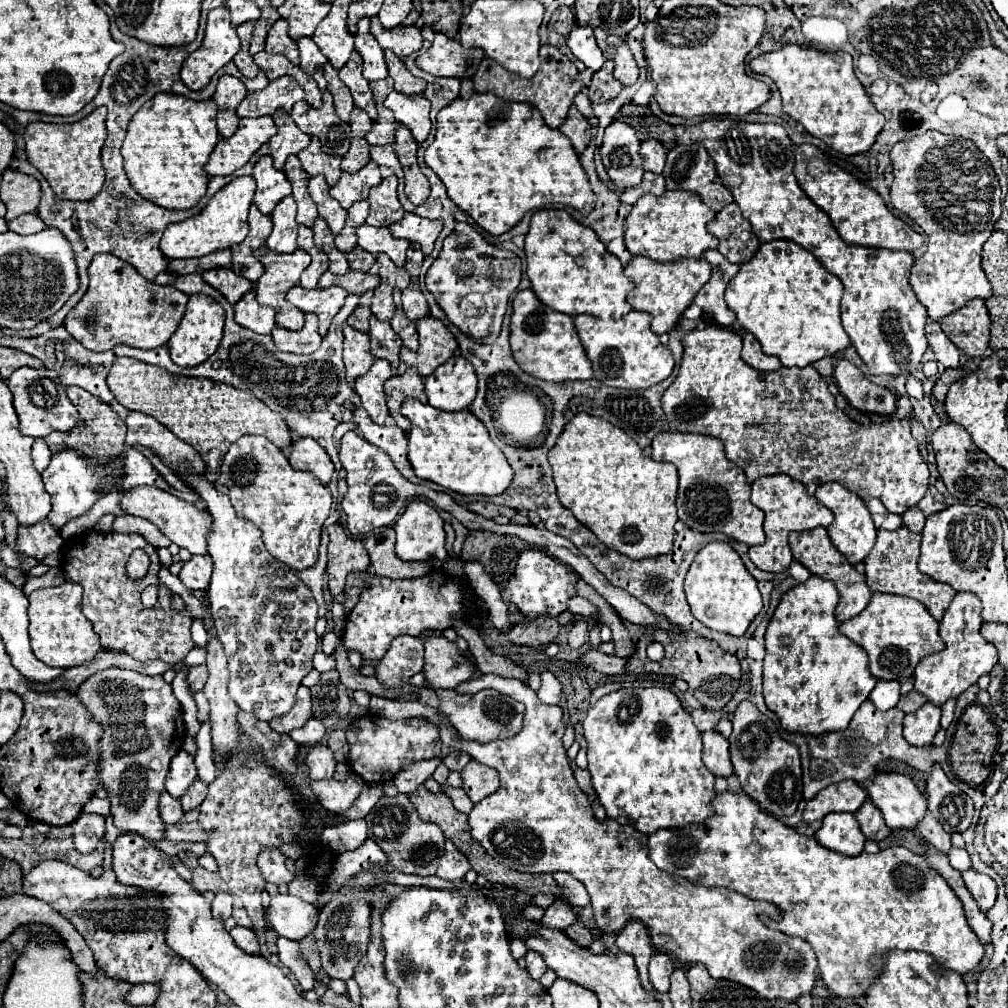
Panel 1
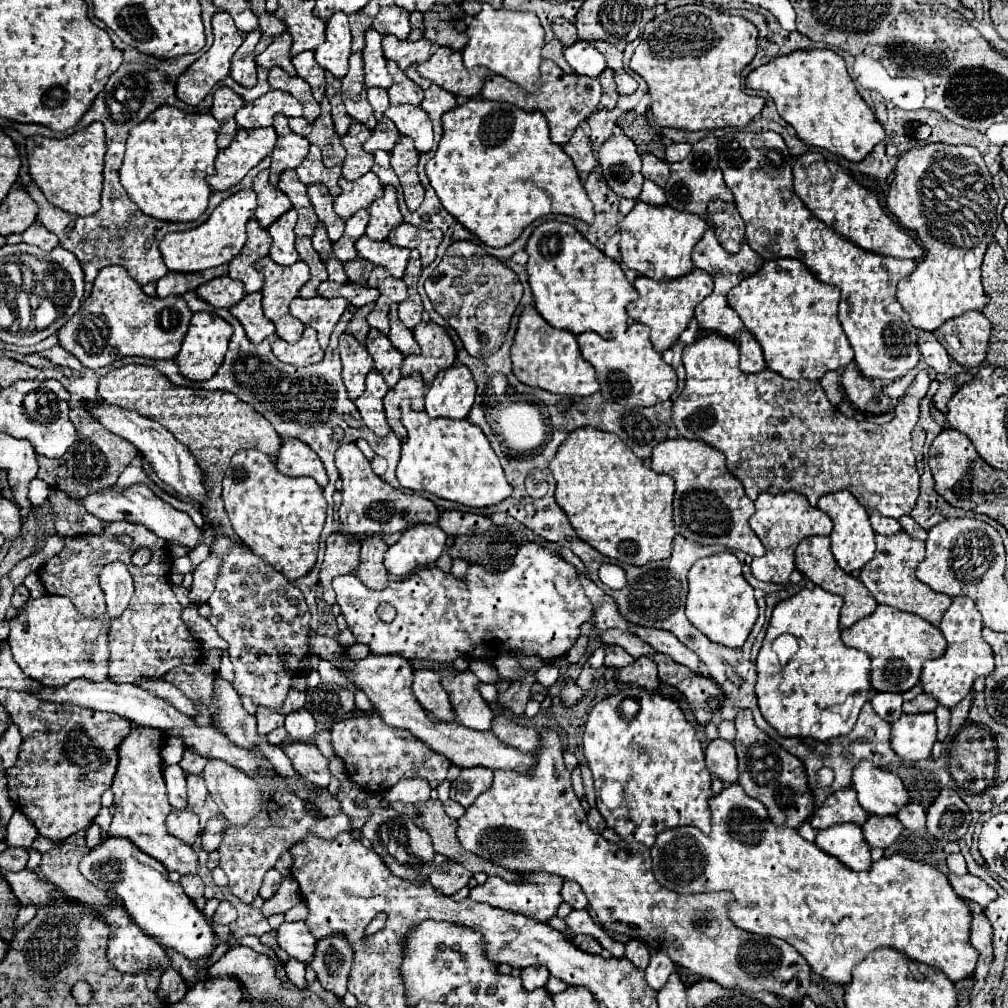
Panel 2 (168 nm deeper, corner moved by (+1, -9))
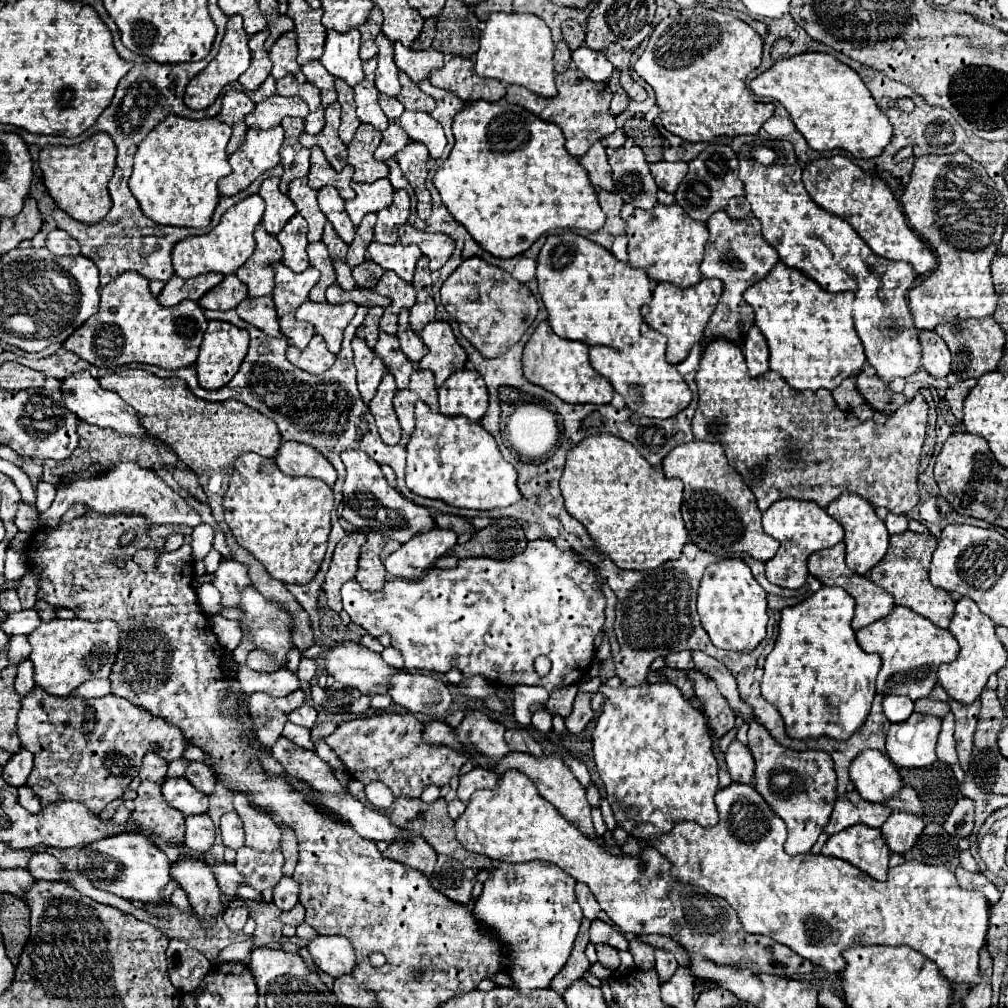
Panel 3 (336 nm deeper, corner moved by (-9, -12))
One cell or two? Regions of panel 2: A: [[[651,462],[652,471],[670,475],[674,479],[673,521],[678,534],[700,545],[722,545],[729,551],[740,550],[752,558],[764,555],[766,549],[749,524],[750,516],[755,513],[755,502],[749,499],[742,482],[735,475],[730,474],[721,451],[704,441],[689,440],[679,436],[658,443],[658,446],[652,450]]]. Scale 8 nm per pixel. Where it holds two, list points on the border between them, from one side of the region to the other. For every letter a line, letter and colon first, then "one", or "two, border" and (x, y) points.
A: one

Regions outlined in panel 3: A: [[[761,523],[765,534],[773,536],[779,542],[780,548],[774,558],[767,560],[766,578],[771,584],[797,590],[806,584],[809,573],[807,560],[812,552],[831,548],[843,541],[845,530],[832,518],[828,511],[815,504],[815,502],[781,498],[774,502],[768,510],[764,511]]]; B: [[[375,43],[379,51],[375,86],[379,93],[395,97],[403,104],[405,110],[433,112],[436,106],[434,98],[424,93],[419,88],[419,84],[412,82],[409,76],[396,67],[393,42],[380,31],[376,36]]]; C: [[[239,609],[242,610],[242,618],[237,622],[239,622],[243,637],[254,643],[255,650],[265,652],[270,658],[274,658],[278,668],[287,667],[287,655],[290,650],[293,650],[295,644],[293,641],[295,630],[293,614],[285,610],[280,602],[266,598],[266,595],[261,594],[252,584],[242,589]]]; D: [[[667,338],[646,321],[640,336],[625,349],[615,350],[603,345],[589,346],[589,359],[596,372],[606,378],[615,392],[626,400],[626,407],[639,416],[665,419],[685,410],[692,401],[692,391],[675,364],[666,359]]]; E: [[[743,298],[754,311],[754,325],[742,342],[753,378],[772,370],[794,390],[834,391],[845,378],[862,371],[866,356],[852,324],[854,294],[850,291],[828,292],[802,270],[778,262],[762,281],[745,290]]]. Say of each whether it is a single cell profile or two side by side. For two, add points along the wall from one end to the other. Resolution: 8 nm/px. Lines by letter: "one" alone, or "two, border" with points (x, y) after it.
A: one
B: two, border (399, 71), (400, 91), (395, 97)
C: one
D: one
E: two, border (754, 325), (759, 329), (768, 348), (769, 369)

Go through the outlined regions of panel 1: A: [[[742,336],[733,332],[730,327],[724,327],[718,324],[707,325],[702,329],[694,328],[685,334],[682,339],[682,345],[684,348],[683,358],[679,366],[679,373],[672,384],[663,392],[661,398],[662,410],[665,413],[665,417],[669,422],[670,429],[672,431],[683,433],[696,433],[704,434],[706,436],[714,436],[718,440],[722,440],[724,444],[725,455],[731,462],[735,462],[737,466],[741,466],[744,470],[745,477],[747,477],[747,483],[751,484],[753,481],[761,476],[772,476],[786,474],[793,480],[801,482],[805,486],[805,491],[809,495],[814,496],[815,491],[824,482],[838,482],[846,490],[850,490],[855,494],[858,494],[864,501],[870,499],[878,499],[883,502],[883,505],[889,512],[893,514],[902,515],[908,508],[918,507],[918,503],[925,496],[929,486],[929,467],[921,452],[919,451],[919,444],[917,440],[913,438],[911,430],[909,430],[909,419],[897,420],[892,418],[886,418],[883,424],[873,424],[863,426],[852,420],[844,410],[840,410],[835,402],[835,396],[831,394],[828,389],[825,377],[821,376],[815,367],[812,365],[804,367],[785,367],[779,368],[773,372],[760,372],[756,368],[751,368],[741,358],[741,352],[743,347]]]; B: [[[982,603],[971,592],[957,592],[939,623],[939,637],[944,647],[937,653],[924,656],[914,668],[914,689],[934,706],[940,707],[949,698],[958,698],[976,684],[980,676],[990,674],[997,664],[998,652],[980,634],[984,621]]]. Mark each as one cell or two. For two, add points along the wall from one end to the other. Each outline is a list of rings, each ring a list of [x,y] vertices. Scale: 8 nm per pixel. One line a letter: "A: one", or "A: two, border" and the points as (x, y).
A: one
B: one

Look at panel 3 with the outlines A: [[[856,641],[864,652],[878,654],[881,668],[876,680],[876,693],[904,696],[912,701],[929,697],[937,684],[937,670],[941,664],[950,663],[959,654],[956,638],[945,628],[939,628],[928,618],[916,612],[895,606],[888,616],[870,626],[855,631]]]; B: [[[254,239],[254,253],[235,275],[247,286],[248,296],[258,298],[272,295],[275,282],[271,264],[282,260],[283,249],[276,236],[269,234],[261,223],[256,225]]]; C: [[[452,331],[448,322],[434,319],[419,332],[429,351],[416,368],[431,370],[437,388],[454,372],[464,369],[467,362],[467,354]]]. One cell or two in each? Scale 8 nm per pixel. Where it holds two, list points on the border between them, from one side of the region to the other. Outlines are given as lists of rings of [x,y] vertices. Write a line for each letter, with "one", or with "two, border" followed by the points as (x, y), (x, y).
A: one
B: one
C: one

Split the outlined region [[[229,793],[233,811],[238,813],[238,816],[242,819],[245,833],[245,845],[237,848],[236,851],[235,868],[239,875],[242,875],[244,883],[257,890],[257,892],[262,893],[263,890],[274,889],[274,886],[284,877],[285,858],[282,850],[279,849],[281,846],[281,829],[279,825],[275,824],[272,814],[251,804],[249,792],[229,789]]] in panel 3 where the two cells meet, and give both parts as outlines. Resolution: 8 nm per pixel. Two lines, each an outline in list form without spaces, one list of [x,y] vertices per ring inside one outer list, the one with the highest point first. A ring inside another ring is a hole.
[[[229,789],[233,811],[242,819],[245,845],[255,850],[272,851],[280,848],[281,829],[272,814],[251,804],[249,792]]]
[[[242,845],[237,848],[235,860],[235,868],[242,875],[244,883],[257,892],[274,889],[284,877],[285,858],[281,849],[262,851]]]

